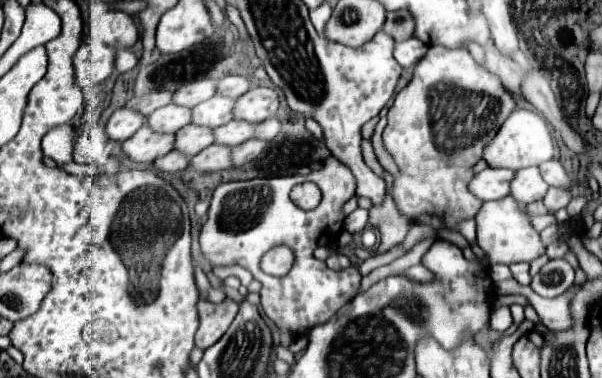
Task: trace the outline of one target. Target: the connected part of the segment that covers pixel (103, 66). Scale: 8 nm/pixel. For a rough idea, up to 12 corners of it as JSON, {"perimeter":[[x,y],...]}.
{"perimeter":[[82,44],[74,58],[80,88],[114,72],[116,48]]}

